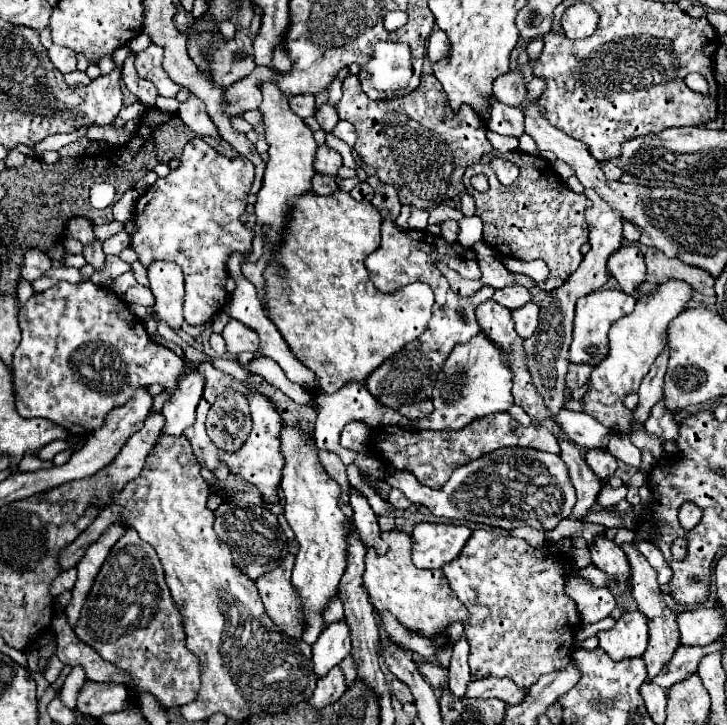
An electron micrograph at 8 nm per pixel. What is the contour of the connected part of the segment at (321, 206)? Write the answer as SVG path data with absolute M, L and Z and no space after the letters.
M345 191L331 195L303 193L289 201L289 221L285 223L285 235L275 251L275 263L285 269L285 275L275 271L275 265L267 265L265 279L265 313L275 323L291 353L309 367L319 387L325 393L335 393L345 381L365 381L369 371L375 371L389 355L401 351L405 343L411 343L421 335L431 319L433 291L429 285L403 287L393 295L381 293L369 279L363 261L381 243L381 215L371 203L359 203Z

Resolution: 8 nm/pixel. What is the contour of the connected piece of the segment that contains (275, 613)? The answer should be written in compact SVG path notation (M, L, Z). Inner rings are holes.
M287 555L279 567L261 575L255 585L263 599L265 611L271 621L291 637L301 637L303 631L303 615L297 593L291 589L291 571L293 571L293 555Z

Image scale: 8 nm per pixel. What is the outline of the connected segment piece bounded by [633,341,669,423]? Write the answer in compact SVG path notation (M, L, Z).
M663 341L663 351L653 361L649 373L645 375L645 379L641 381L641 387L637 391L639 405L633 411L633 421L645 423L653 403L657 403L663 397L663 375L665 375L665 369L667 369L667 359L669 359L669 347Z

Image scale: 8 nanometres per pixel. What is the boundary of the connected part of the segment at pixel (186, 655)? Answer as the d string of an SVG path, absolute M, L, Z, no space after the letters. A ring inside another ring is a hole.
M133 529L113 545L111 553L107 555L103 567L99 569L87 601L81 609L81 617L73 627L77 639L89 647L93 647L105 661L113 663L119 671L127 671L133 679L131 693L147 691L151 693L163 709L181 707L197 697L199 691L199 663L193 653L185 647L185 633L183 633L183 619L179 609L173 603L169 587L165 583L165 573L159 563L157 553L149 543L145 543Z

